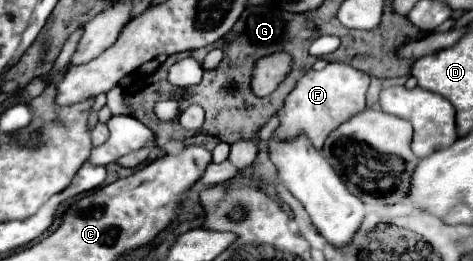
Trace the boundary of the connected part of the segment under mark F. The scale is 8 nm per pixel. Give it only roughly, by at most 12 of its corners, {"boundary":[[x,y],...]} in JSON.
{"boundary":[[330,62],[286,96],[274,138],[318,152],[366,110],[370,76]]}

